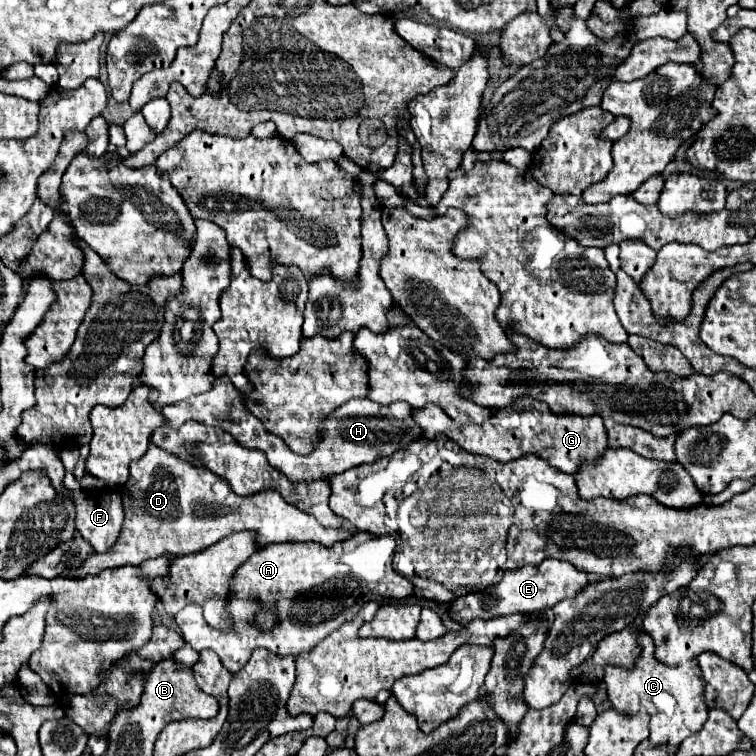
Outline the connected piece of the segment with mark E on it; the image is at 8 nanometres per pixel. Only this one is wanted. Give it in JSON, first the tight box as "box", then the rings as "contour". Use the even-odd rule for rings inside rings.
{"box":[448,559,588,625],"contour":[[[548,559],[542,565],[524,565],[520,569],[504,573],[498,585],[456,597],[456,601],[452,601],[450,605],[448,615],[460,625],[466,625],[476,617],[488,621],[492,617],[504,617],[512,613],[534,613],[540,609],[550,609],[566,597],[574,597],[586,583],[588,575],[580,573],[572,563]]]}

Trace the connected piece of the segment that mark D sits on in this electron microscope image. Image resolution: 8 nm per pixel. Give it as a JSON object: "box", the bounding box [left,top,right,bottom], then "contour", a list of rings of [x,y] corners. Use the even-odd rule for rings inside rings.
{"box":[88,445,354,575],"contour":[[[150,445],[142,459],[130,465],[130,477],[120,489],[124,505],[124,525],[118,541],[106,553],[88,555],[88,575],[100,573],[110,567],[140,565],[146,559],[160,555],[180,557],[204,551],[218,539],[236,531],[254,531],[256,545],[286,541],[316,541],[332,547],[354,535],[346,527],[324,527],[312,515],[288,505],[280,493],[260,491],[250,497],[238,497],[228,489],[226,481],[214,481],[208,469],[196,469],[186,461],[176,461],[170,453]]]}

